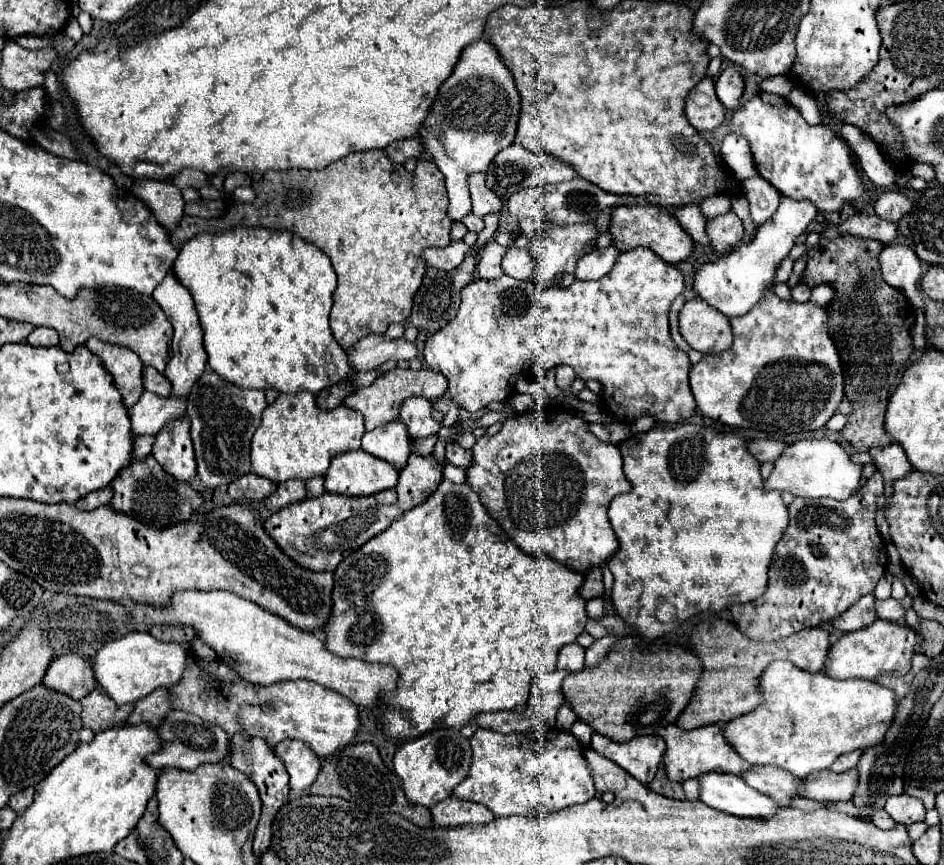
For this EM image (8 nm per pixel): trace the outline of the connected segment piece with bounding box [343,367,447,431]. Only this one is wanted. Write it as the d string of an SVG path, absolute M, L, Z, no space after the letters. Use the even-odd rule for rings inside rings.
M393 369L389 373L385 373L383 377L377 377L369 387L361 387L357 389L353 395L345 397L345 405L363 413L365 417L365 429L375 429L379 425L385 425L393 419L399 417L399 409L403 405L403 401L407 397L425 397L425 399L439 399L443 397L443 393L447 391L447 379L437 373L437 371L431 371L431 369Z

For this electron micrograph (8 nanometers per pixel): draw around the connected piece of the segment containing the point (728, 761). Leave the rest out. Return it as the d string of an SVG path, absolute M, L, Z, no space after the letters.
M667 725L667 727L659 729L657 735L661 735L667 743L663 763L665 763L667 777L671 781L685 781L685 779L699 777L699 775L711 773L711 771L739 775L739 773L745 773L747 769L751 769L751 763L743 761L743 757L739 757L739 753L733 749L733 745L727 743L721 725L705 725L705 727L691 729L691 731L679 729L677 725Z

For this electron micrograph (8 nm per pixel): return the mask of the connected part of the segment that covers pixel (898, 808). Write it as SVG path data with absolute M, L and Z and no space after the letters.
M907 793L893 795L885 803L885 811L895 819L895 823L911 825L915 821L925 819L925 807L917 797L911 797Z

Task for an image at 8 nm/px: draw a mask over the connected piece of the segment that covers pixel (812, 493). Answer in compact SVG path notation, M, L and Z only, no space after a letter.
M801 439L791 443L775 461L775 469L765 481L765 489L789 491L795 497L831 497L843 501L859 487L863 465L851 461L847 449L831 439Z

